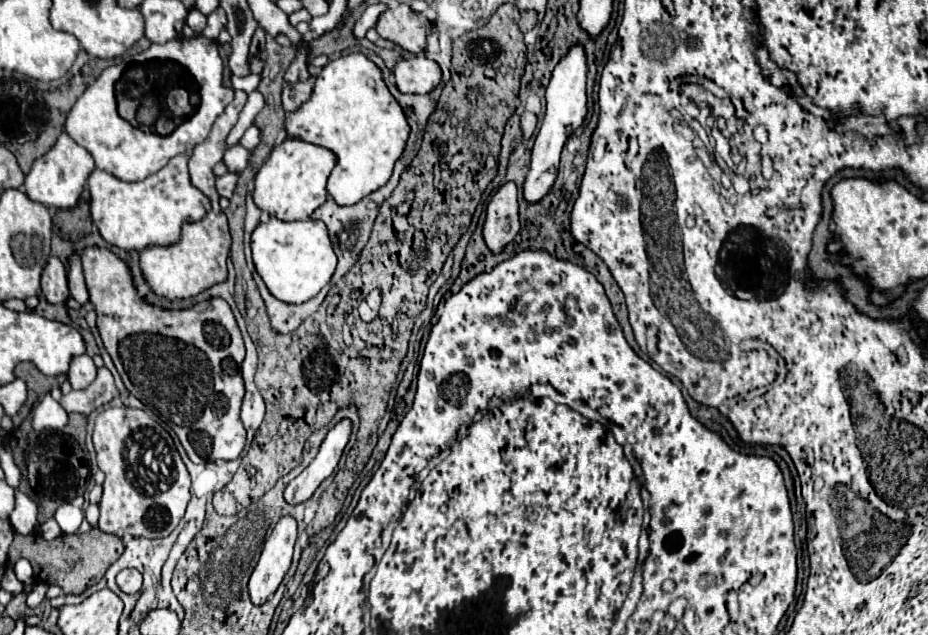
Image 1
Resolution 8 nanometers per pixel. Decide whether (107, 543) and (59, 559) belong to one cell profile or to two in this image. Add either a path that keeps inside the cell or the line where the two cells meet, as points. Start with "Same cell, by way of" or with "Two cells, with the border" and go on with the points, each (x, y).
Same cell, by way of (82, 551)

